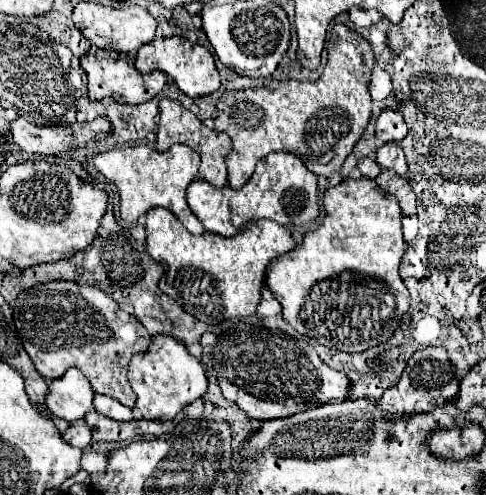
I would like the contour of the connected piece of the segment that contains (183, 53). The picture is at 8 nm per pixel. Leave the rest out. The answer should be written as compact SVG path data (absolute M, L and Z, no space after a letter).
M163 37L163 39L155 39L151 43L147 43L145 47L141 47L137 51L135 57L135 67L141 73L151 73L151 71L163 71L169 77L173 77L173 81L177 83L177 87L189 95L189 97L203 97L203 95L211 95L219 89L219 73L215 67L215 59L213 55L199 43L191 43L185 37Z

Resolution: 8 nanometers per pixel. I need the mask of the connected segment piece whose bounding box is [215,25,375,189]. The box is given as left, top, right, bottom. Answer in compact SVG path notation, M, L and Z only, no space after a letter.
M335 25L327 43L329 61L323 75L313 83L271 81L267 87L225 91L217 101L215 129L231 137L233 149L227 155L229 185L243 187L257 161L271 151L297 155L317 177L331 177L341 171L343 161L367 129L371 119L369 79L375 65L371 45L347 25Z

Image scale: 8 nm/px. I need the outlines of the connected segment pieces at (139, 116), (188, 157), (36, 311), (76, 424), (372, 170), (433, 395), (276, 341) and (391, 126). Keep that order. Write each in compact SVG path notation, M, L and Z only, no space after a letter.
M159 97L139 103L139 105L121 105L115 101L91 103L91 117L105 117L113 125L113 135L117 143L125 145L129 141L141 141L155 129Z
M147 145L113 149L95 155L93 165L99 173L103 173L121 195L121 219L127 223L137 223L153 207L169 209L191 235L201 235L205 229L199 219L191 213L185 191L191 181L197 179L199 169L199 153L187 145L173 145L169 151L155 151Z
M53 281L53 283L41 283L27 291L23 291L13 309L15 327L23 339L23 347L33 359L35 369L45 379L59 379L65 375L69 367L81 369L81 373L91 381L91 387L95 393L109 395L117 401L121 401L127 407L135 405L135 393L129 387L127 381L127 363L131 357L139 351L147 351L151 343L151 335L145 331L145 327L127 311L119 307L115 299L111 299L107 293L89 287L89 285L77 285L71 281Z
M83 419L79 421L73 421L71 427L63 433L63 439L67 443L71 443L73 447L79 447L79 449L85 449L89 443L91 443L91 431L87 427L87 423Z
M361 159L357 167L359 167L359 171L361 171L365 177L369 177L369 179L375 179L375 177L381 173L381 167L379 167L373 159Z
M423 347L413 353L413 357L407 361L407 367L403 375L399 377L397 385L389 387L383 397L377 401L377 407L383 411L385 419L397 419L417 413L427 413L439 407L439 403L451 401L459 391L457 377L443 377L445 369L451 369L451 363L447 359L447 351L443 347Z
M237 321L237 335L205 333L201 347L203 367L217 379L223 397L259 421L291 417L329 401L347 399L351 393L351 381L341 371L327 367L307 339L293 339L279 329Z
M385 109L379 115L377 123L375 123L375 135L377 135L377 139L381 143L389 143L389 141L397 141L399 143L401 139L405 139L407 125L405 125L401 113L391 111L391 109Z

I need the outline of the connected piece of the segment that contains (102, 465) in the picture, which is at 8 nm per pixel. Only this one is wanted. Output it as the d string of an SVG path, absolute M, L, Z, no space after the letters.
M85 453L83 459L81 459L81 467L87 473L105 473L107 453Z

